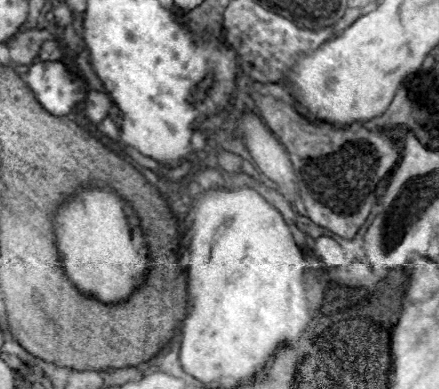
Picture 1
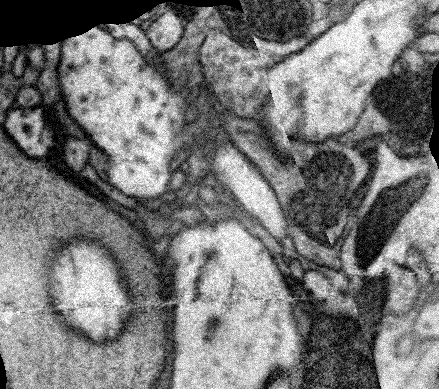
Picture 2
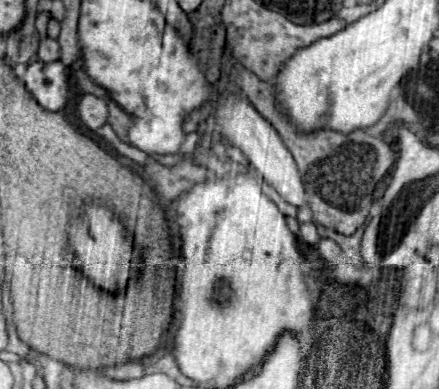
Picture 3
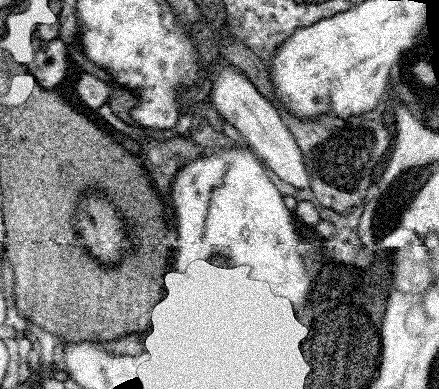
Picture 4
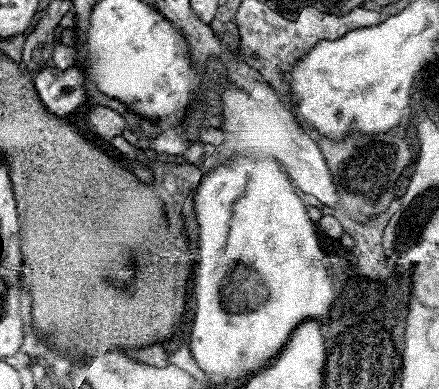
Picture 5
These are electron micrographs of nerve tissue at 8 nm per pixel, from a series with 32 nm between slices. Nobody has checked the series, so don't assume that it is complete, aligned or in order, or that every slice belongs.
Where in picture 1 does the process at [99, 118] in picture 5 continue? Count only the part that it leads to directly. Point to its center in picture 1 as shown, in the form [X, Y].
[97, 104]

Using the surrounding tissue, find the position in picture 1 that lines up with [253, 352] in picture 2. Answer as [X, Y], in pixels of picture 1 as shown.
[262, 316]

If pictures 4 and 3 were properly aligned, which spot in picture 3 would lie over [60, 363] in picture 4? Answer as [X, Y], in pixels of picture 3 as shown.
[64, 385]

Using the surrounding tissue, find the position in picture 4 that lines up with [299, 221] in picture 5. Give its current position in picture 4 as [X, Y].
[275, 208]

